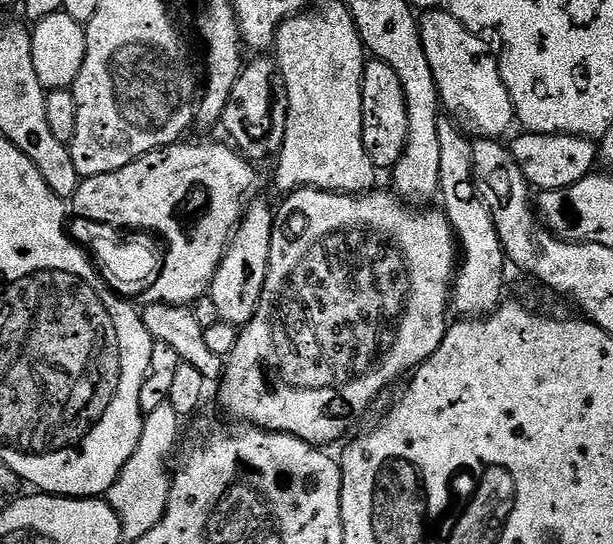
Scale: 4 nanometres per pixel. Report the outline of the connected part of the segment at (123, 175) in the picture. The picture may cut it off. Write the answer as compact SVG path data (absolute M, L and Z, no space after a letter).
M178 142L156 152L148 152L146 156L140 156L135 162L114 172L84 177L72 198L71 208L72 211L74 208L77 211L76 215L83 220L110 224L116 228L144 230L160 237L167 245L167 251L163 256L161 277L149 291L148 299L163 304L189 306L208 293L217 268L225 257L229 241L237 231L237 225L240 224L245 209L254 199L257 172L253 169L256 167L236 147L228 143L225 143L226 145L185 143Z

